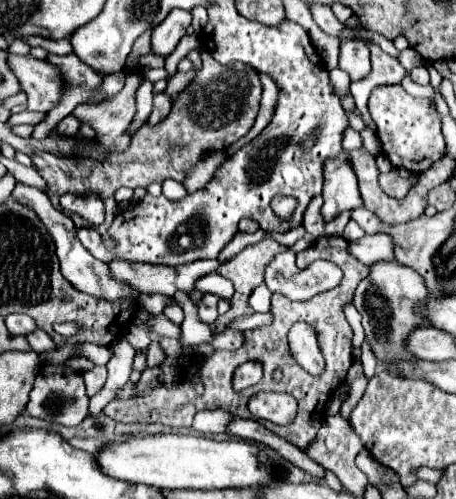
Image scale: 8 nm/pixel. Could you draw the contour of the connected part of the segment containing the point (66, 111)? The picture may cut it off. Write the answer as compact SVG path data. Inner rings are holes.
M51 54L47 60L57 64L66 86L61 97L61 108L55 108L55 112L49 114L47 122L41 122L34 127L31 138L37 140L47 138L51 128L57 126L57 122L61 122L65 116L69 116L77 105L87 103L93 98L103 98L103 94L99 92L103 76L99 76L93 68L89 68L81 60L77 60L75 54L67 54L67 56Z

